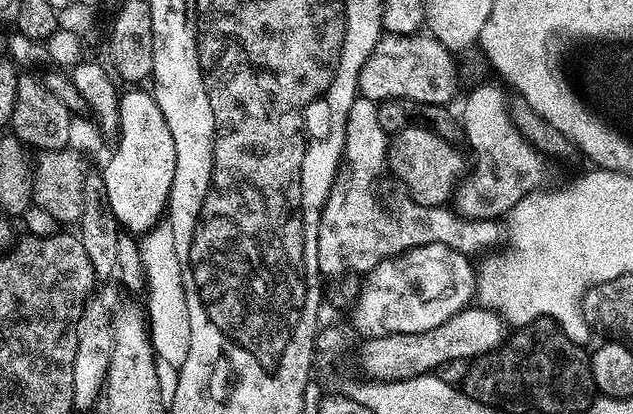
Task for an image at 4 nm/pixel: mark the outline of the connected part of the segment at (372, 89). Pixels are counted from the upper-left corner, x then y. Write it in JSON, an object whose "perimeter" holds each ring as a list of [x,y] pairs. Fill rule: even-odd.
{"perimeter":[[[427,32],[414,34],[385,33],[370,54],[360,73],[359,97],[383,104],[398,98],[418,102],[421,107],[449,105],[460,86],[453,51],[447,50]]]}

